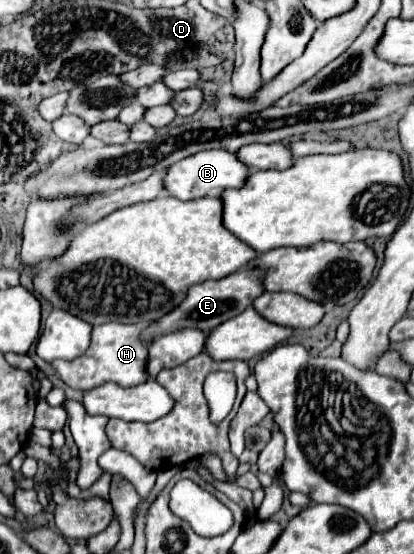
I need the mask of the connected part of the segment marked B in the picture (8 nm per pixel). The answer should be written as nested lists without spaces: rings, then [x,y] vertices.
[[[197,152],[167,170],[165,188],[179,200],[195,200],[203,196],[219,196],[227,188],[243,188],[251,170],[231,152]]]

